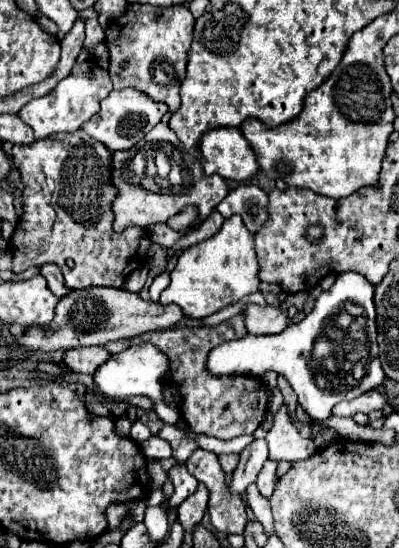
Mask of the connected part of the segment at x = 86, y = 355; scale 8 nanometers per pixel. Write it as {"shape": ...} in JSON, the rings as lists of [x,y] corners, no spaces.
{"shape":[[[76,347],[76,351],[64,353],[64,363],[76,373],[92,375],[98,365],[110,357],[106,347]]]}

